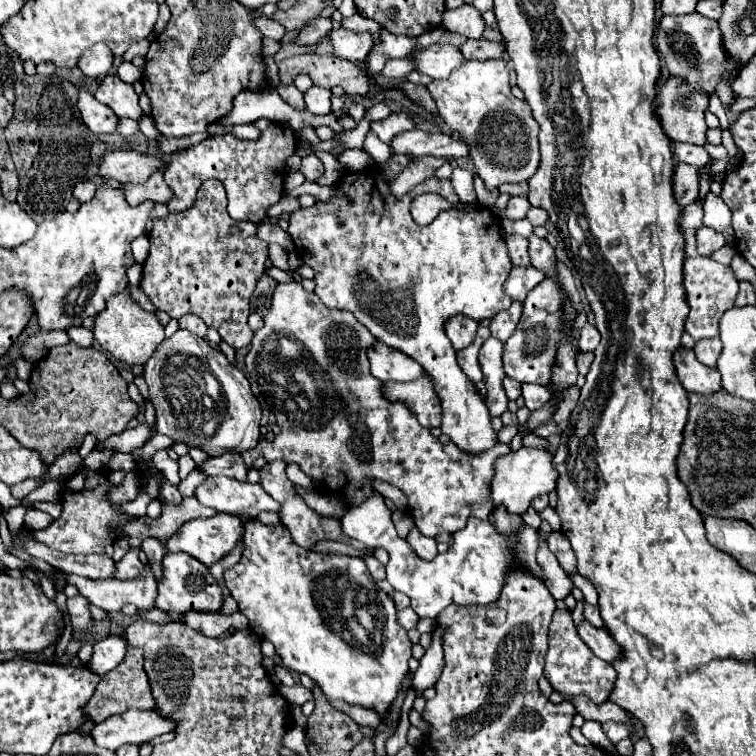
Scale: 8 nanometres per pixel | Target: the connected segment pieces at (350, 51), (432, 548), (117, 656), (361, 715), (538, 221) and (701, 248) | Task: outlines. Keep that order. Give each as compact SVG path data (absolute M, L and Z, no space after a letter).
M345 28L339 30L329 30L327 32L327 40L333 46L333 56L347 60L347 62L361 62L367 58L371 46L373 46L373 38L371 34L363 32L363 34L355 34L349 32Z
M413 528L407 536L413 552L423 560L433 560L437 556L437 542L433 538L427 538L419 532L419 528Z
M109 634L99 642L95 642L93 656L89 660L89 670L95 672L97 676L103 676L123 660L125 652L127 652L127 640L121 634Z
M349 706L345 712L347 712L351 718L355 718L355 722L357 722L359 726L367 726L367 728L379 728L379 726L381 726L381 718L379 718L379 714L373 712L373 710L365 710L365 708L361 708L361 706Z
M531 208L531 210L527 212L527 220L529 220L533 226L545 226L545 222L549 220L549 216L547 216L547 212L541 210L541 208Z
M701 226L697 230L697 252L701 256L711 256L715 250L719 250L721 246L725 244L725 238L723 234L715 232L713 228L707 228L707 226Z

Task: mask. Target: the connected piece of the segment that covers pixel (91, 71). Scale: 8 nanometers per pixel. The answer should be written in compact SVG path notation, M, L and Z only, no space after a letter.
M95 44L89 48L89 52L85 52L79 60L79 68L85 76L89 78L103 78L109 74L111 66L113 66L113 52L109 50L109 46L105 44Z

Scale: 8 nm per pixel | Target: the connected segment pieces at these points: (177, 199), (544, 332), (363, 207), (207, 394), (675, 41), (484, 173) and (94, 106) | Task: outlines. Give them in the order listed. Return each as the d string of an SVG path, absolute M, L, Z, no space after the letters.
M269 124L257 140L239 140L235 136L209 136L203 142L189 146L185 150L177 150L165 170L165 182L175 192L169 200L169 212L183 212L195 202L197 188L203 180L217 178L223 182L227 200L229 200L229 214L237 220L259 222L265 218L267 206L275 204L283 196L283 182L287 176L285 160L295 154L297 150L297 136L291 128L281 124Z
M541 282L535 286L523 302L523 314L515 334L505 342L503 368L505 374L517 382L535 382L549 384L549 366L553 364L553 354L557 352L557 334L561 332L561 292L555 282Z
M379 170L347 172L339 188L347 196L351 196L351 200L339 196L331 202L315 202L309 208L293 212L289 218L287 232L291 234L297 250L301 250L307 256L303 258L305 264L309 264L315 270L315 294L329 308L343 308L353 312L355 318L363 326L367 326L377 340L417 360L431 376L431 384L441 400L443 434L447 434L451 442L457 444L461 450L487 450L497 442L497 434L491 428L491 418L481 394L457 364L455 350L445 334L445 322L457 314L463 314L473 320L485 320L511 306L511 298L503 292L503 282L507 280L513 266L507 256L507 246L505 238L501 236L497 216L487 208L471 212L459 212L455 208L449 208L439 212L439 216L429 226L419 226L409 212L409 206L415 196L435 192L451 204L459 202L453 184L435 176L427 178L403 198L391 196L387 178Z
M179 328L171 338L157 346L155 354L145 364L145 382L149 386L149 398L155 406L155 424L151 432L149 424L123 430L121 434L113 434L97 442L97 452L115 450L135 454L135 450L143 448L147 440L153 438L153 434L165 434L175 442L201 448L209 456L217 456L229 450L245 452L257 446L261 406L251 394L251 386L243 372L205 338Z
M699 12L685 16L663 16L661 26L655 32L655 46L663 54L665 66L669 68L671 76L681 78L689 86L689 90L705 92L709 96L715 94L719 82L729 80L735 72L745 68L745 62L725 50L719 24L703 18Z
M465 62L465 66L455 70L447 80L433 80L427 90L433 96L443 122L453 132L459 132L463 142L469 144L469 158L475 174L485 182L487 190L495 190L505 182L527 182L539 170L539 124L533 118L529 104L511 94L507 62Z
M87 86L79 88L79 98L77 98L77 106L81 110L81 118L87 124L87 128L93 134L103 134L103 132L115 132L115 124L117 124L117 116L113 114L113 110L109 110L109 106L99 104L95 100L95 96L89 92Z

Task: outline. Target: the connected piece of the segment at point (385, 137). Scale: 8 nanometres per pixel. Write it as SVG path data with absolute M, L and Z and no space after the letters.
M395 112L395 114L391 114L389 118L385 118L385 120L373 120L371 122L371 130L387 144L395 134L399 134L399 132L405 132L405 130L413 130L417 124L415 124L415 120L409 116L409 114L405 114L405 112Z

